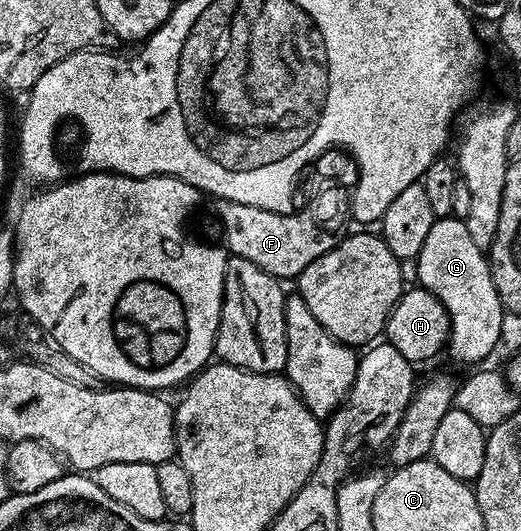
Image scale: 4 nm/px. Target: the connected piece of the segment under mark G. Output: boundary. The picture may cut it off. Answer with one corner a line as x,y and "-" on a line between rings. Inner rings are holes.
453,215
437,218
424,239
424,247
418,252
418,281
421,288
428,290
442,301
450,313
450,339
448,354
462,365
477,366
498,345
502,337
502,300
492,279
487,254
472,239
465,220

